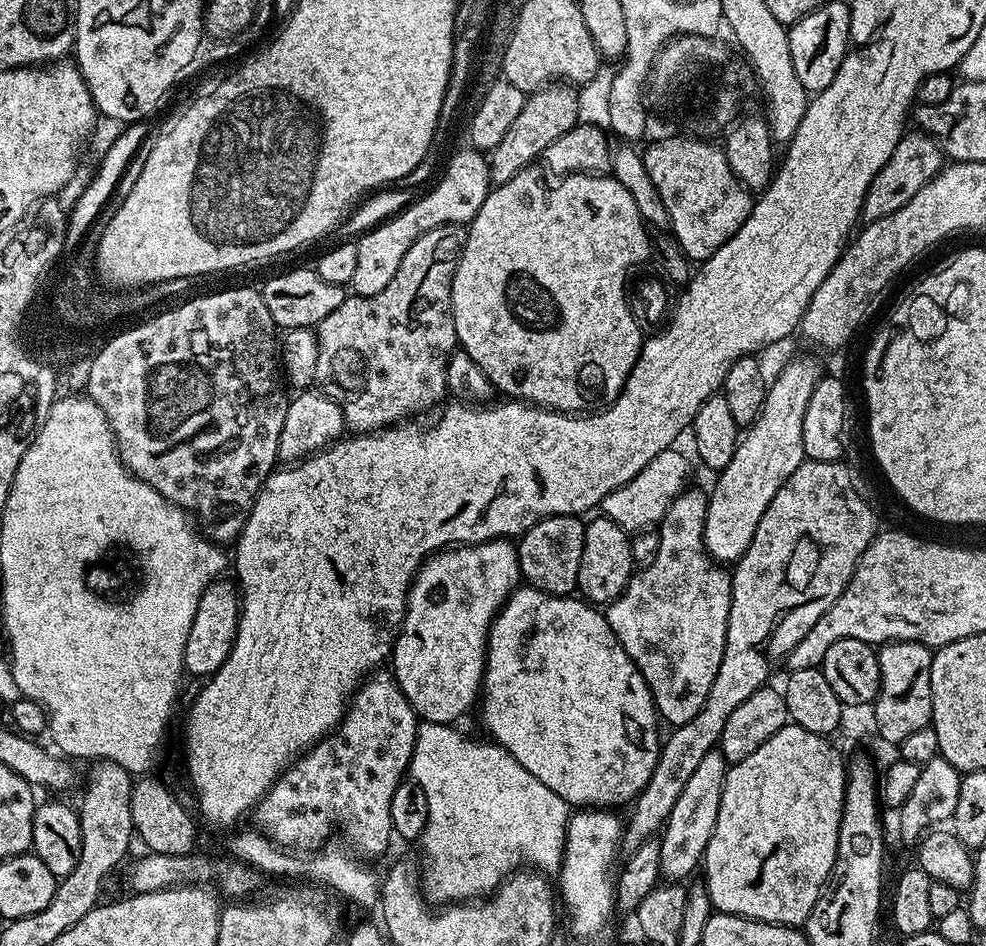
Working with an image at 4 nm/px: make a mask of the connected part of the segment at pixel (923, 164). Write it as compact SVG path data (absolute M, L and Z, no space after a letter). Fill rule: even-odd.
M909 131L901 136L898 146L894 146L894 154L890 154L890 162L878 170L874 182L870 182L870 190L864 199L862 213L865 221L886 218L886 214L894 214L894 210L902 210L926 182L935 178L936 173L945 167L946 157L939 144L926 132ZM912 132L912 133L911 133Z

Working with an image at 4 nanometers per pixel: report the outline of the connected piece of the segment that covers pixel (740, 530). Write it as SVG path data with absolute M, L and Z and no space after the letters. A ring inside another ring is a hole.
M795 358L789 362L782 374L774 379L774 382L767 385L764 394L764 405L760 411L760 415L756 417L756 423L747 429L748 432L739 437L736 449L734 450L734 458L730 458L730 466L719 469L716 485L713 486L712 492L707 493L708 509L706 510L706 526L704 527L704 545L706 550L711 554L712 559L717 562L735 562L739 560L742 554L746 554L746 550L750 546L750 542L754 542L754 530L758 530L758 522L762 522L762 514L766 514L766 506L770 506L770 502L774 502L774 494L778 494L778 490L782 490L782 486L790 478L790 474L794 474L794 470L798 470L798 466L803 464L806 457L804 455L804 447L802 446L802 418L806 418L806 405L810 402L810 394L814 394L814 386L822 379L822 371L812 360L801 360Z

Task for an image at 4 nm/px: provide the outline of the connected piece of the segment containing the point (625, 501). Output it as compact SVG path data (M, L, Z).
M673 446L662 450L658 458L650 458L650 462L646 462L646 466L642 466L642 470L638 470L638 474L630 478L630 482L606 494L604 501L598 505L599 511L614 522L618 522L618 526L622 526L629 534L643 532L659 525L664 519L666 510L674 502L674 498L678 498L690 484L688 460L678 449L679 447Z

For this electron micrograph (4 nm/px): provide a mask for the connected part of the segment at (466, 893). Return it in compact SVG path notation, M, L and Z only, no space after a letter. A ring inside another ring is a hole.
M424 722L416 729L416 741L414 742L414 754L412 755L412 766L410 769L411 779L426 793L426 806L428 807L428 821L424 827L422 845L424 844L424 868L422 864L422 891L425 900L436 906L447 906L457 902L472 902L477 898L487 897L496 891L513 872L521 871L525 866L531 866L535 871L545 874L559 873L560 866L564 862L564 843L566 842L566 830L568 829L568 818L570 806L550 786L542 786L514 754L510 754L501 744L487 742L483 744L480 740L471 740L448 722Z

